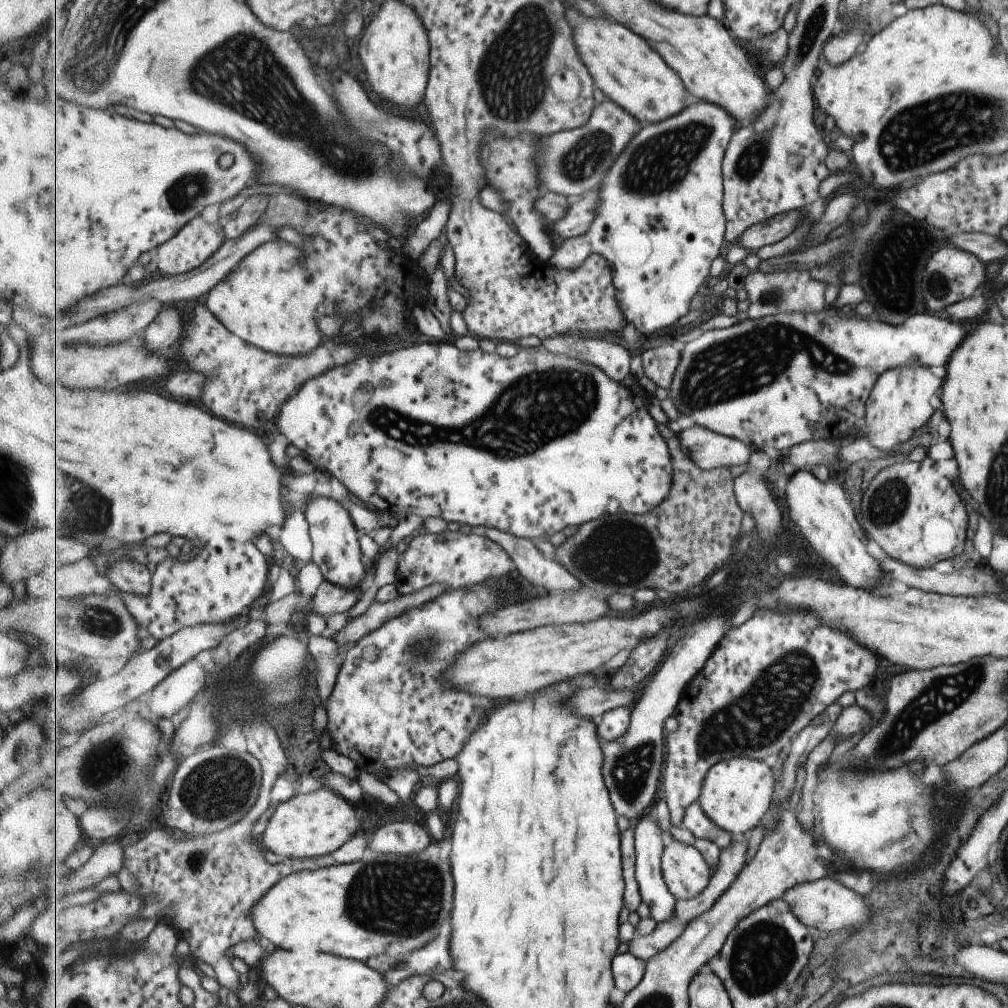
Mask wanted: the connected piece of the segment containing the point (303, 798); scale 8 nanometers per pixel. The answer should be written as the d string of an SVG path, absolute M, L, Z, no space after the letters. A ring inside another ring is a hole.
M319 787L310 793L297 793L291 800L279 804L269 818L267 828L262 835L261 844L265 846L265 850L285 858L315 859L339 851L345 843L348 843L359 833L362 833L361 820L357 818L357 810L355 810L353 803L334 790Z

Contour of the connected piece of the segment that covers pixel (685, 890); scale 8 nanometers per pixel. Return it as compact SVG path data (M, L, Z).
M667 840L662 854L662 873L677 900L698 897L709 885L713 868L693 845Z

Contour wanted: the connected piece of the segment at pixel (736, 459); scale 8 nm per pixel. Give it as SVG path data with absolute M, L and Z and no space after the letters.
M693 426L679 433L682 448L703 470L748 464L753 450L744 442L716 433L705 427Z

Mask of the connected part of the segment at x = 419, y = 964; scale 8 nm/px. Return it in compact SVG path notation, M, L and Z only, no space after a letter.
M436 938L421 950L412 952L402 959L402 966L384 974L391 987L415 974L429 974L433 967L453 968L453 958L449 952L451 938Z

